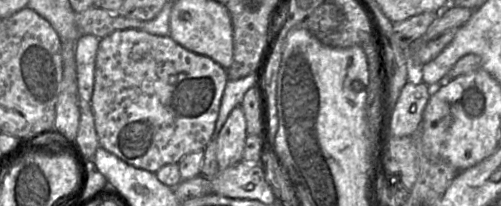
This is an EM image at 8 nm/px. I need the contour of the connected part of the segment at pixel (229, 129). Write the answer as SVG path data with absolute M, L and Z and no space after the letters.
M237 106L216 137L219 171L244 161L243 151L247 136L245 115L243 109Z

